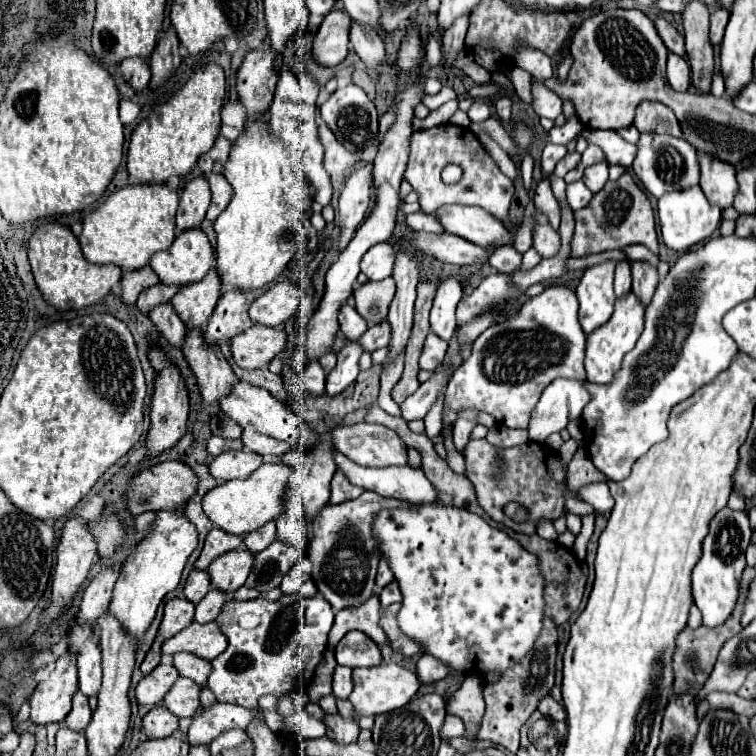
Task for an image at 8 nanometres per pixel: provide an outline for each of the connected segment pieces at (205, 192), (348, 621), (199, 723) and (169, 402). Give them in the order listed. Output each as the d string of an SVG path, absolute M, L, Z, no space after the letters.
M193 179L187 183L179 197L177 209L177 233L195 229L205 219L205 213L211 205L211 191L207 179Z
M373 595L361 607L339 611L335 615L335 623L333 623L333 629L329 633L329 647L335 649L335 645L343 639L343 635L347 635L353 629L363 631L377 645L385 645L387 637L385 637L385 631L379 625L379 617L381 617L381 605L379 605L379 597L377 595Z
M215 703L211 709L203 709L189 727L189 745L209 745L227 729L247 729L255 721L255 713L231 703Z
M159 351L149 353L151 365L157 369L155 379L155 393L151 401L151 429L145 439L147 457L159 457L163 451L171 449L187 431L187 415L189 415L189 399L187 399L187 387L179 375L179 371L165 361L165 355Z

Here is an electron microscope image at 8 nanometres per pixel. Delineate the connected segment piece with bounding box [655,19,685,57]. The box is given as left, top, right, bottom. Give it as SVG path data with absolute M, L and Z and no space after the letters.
M657 19L657 21L655 21L655 27L657 27L657 31L659 31L659 35L661 35L663 43L665 43L665 47L667 47L671 53L675 53L675 55L685 57L684 36L679 35L679 33L673 29L673 25L667 23L665 19Z

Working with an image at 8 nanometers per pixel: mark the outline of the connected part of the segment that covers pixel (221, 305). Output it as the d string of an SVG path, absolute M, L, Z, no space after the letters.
M227 291L217 301L217 307L203 329L203 341L207 347L229 343L239 333L247 331L253 321L247 315L249 295L241 291Z

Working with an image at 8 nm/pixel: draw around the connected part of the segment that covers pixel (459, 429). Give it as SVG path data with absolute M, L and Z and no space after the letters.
M461 411L457 423L453 425L453 443L455 443L455 449L457 449L461 455L463 455L463 451L465 451L465 445L469 443L469 433L471 433L471 429L477 425L477 423L475 423L475 417L477 417L477 411Z

